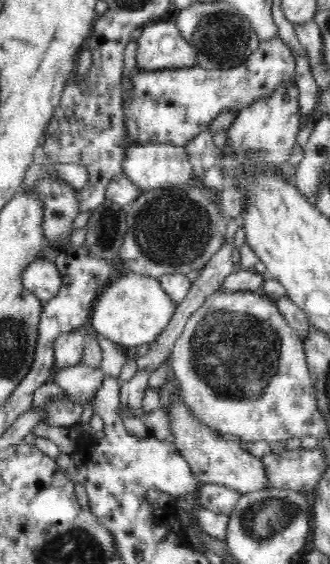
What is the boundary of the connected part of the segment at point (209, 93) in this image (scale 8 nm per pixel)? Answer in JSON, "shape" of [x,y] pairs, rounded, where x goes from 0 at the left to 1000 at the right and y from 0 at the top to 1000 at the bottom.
{"shape":[[[833,66],[806,73],[788,73],[785,82],[773,87],[773,92],[764,92],[755,98],[755,103],[742,112],[727,113],[724,117],[709,117],[706,121],[694,121],[688,124],[627,124],[621,121],[609,121],[606,117],[573,117],[573,121],[506,121],[506,124],[424,124],[424,121],[412,121],[409,117],[409,124],[409,133],[397,135],[394,140],[400,170],[394,179],[373,181],[373,218],[379,218],[385,232],[391,232],[394,245],[403,245],[412,255],[518,254],[530,259],[555,261],[567,254],[579,252],[579,248],[585,248],[597,238],[627,232],[642,213],[658,209],[658,206],[664,206],[664,202],[670,202],[676,197],[703,195],[721,202],[730,195],[736,195],[736,191],[748,191],[748,188],[773,184],[785,174],[818,172],[833,160],[842,160],[842,156],[852,156],[852,152],[864,152],[864,149],[870,149],[870,142],[891,142],[894,101],[870,78],[858,76],[845,66]]]}

